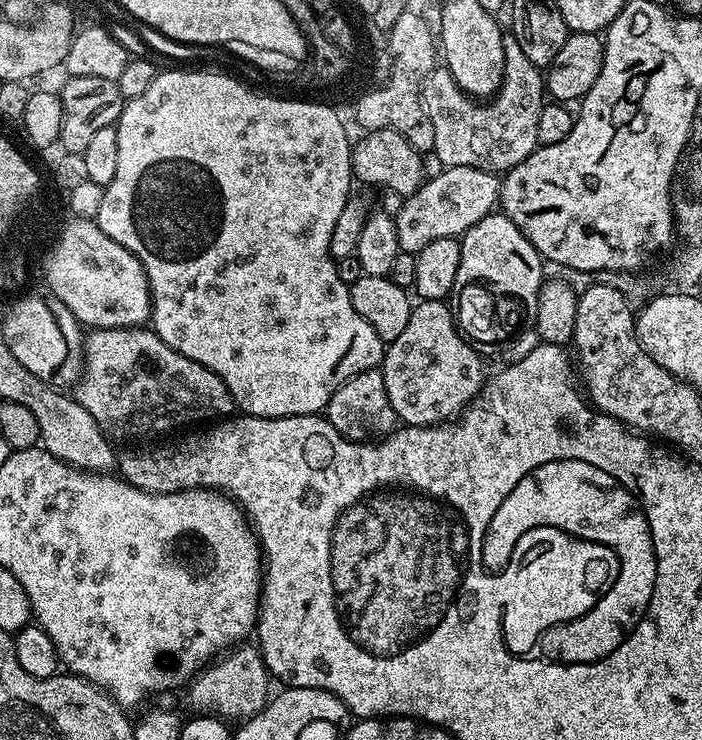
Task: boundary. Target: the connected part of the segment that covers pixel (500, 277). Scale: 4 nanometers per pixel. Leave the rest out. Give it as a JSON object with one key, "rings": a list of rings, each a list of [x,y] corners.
{"rings":[[[493,214],[482,218],[470,230],[466,230],[463,236],[459,237],[460,261],[458,262],[458,278],[463,280],[488,280],[488,284],[493,284],[495,288],[500,288],[500,292],[512,292],[520,296],[520,300],[539,300],[539,290],[543,286],[546,273],[545,261],[540,252],[510,222],[510,218],[503,214]]]}

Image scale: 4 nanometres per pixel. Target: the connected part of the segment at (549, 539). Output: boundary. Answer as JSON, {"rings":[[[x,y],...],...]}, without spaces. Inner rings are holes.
{"rings":[[[538,526],[534,530],[526,530],[522,538],[514,546],[514,554],[510,562],[503,565],[504,572],[504,617],[498,624],[499,631],[504,633],[504,644],[509,652],[516,656],[527,657],[528,652],[540,643],[540,636],[559,624],[570,622],[582,614],[586,614],[606,594],[620,573],[620,559],[610,546],[602,546],[598,542],[580,540],[568,532],[550,526]]]}

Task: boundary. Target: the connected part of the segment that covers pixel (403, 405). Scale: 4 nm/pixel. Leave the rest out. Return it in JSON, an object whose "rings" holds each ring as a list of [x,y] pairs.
{"rings":[[[420,300],[413,307],[402,334],[384,349],[382,371],[386,398],[394,406],[397,421],[414,428],[451,421],[480,395],[486,383],[480,359],[481,353],[461,336],[453,309],[445,301]]]}

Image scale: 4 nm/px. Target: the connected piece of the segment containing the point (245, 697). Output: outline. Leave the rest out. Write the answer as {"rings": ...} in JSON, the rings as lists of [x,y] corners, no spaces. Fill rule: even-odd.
{"rings":[[[248,642],[233,646],[211,662],[203,665],[196,675],[188,681],[186,691],[188,700],[200,714],[222,714],[228,722],[243,722],[251,716],[264,711],[270,699],[268,692],[270,673],[264,664],[259,647],[248,645]]]}

